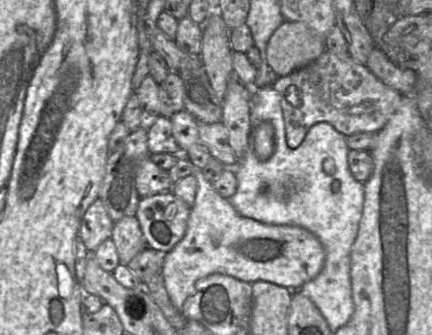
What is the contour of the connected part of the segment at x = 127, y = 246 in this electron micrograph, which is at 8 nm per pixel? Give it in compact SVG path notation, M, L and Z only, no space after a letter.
M127 216L113 225L111 239L114 242L120 263L127 265L147 247L136 216Z

